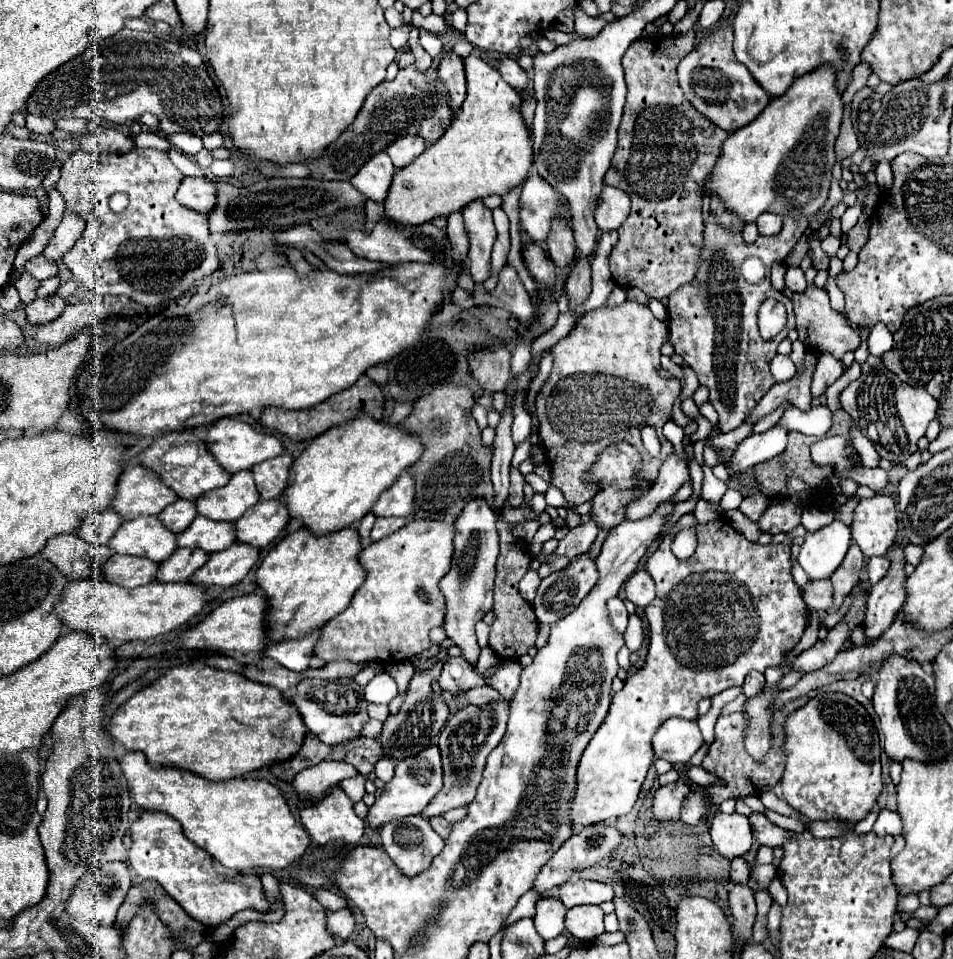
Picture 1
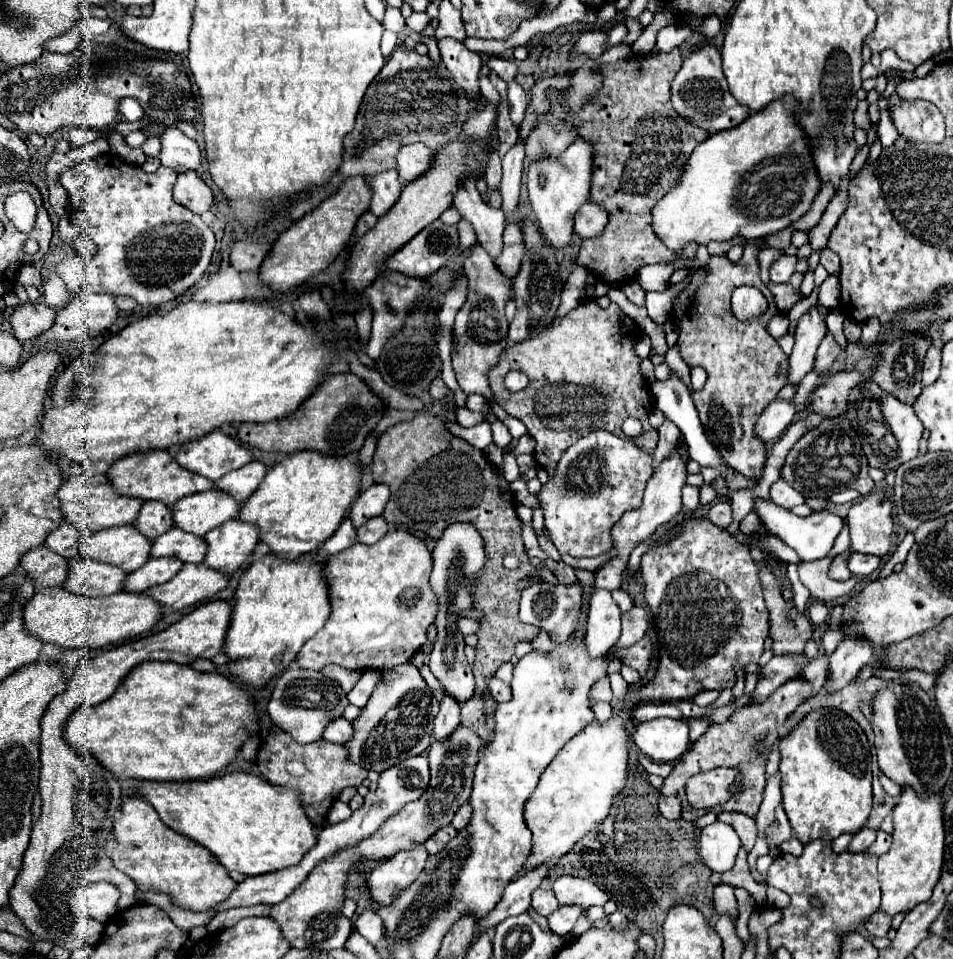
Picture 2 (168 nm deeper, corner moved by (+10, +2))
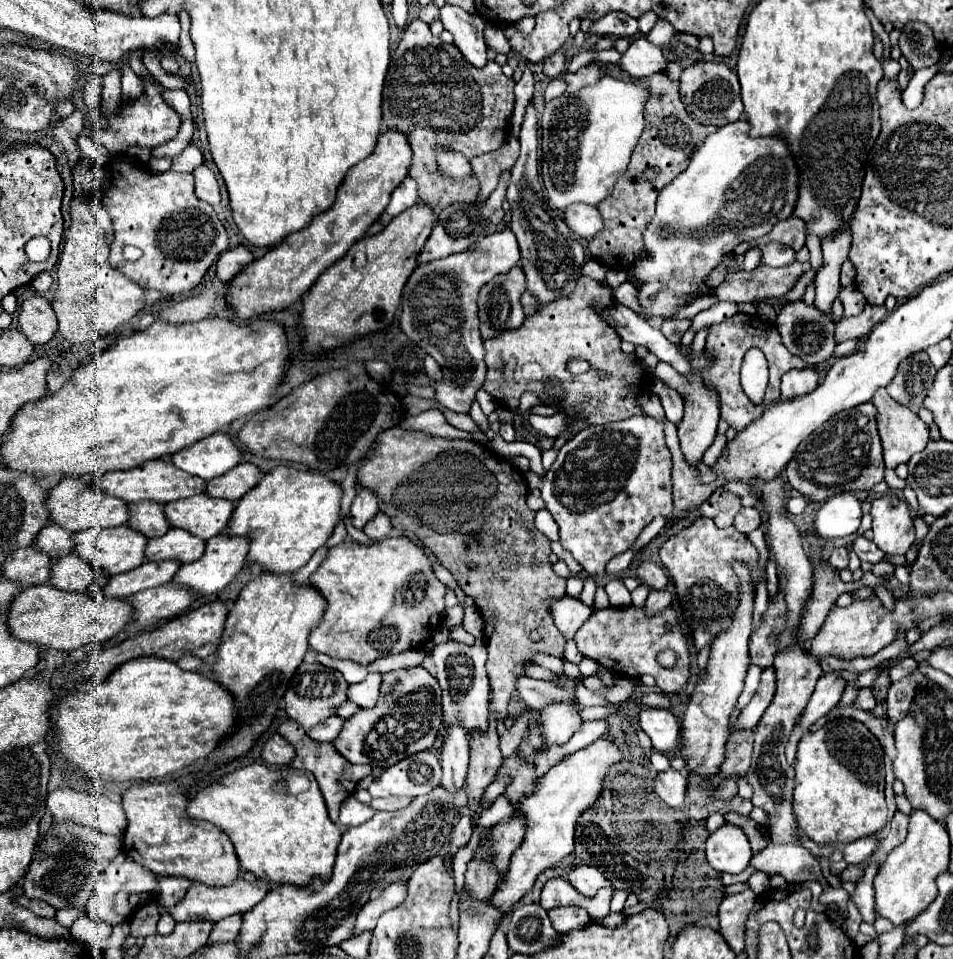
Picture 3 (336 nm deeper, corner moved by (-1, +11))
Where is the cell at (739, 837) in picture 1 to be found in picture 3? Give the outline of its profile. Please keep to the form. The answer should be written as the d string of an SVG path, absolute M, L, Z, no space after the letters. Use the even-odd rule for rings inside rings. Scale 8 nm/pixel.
M726 823L710 833L706 841L706 859L718 873L742 873L752 859L752 849L744 831Z

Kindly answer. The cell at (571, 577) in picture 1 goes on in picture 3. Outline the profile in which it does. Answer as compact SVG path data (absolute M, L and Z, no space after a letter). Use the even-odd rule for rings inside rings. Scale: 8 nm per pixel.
M562 597L552 603L552 617L564 639L572 639L580 625L592 615L592 609L572 597Z

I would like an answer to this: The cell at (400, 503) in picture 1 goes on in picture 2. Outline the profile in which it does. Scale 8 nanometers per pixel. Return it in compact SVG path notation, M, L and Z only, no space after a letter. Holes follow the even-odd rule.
M371 484L367 490L363 490L351 506L349 518L351 518L353 526L359 528L369 518L381 516L387 500L389 500L389 486L385 486L385 484Z

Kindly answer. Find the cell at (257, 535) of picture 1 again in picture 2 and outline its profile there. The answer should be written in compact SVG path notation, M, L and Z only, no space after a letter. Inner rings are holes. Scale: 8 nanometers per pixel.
M235 518L213 528L209 534L205 534L205 540L209 544L205 564L233 574L253 552L255 544L259 542L259 534L257 526Z

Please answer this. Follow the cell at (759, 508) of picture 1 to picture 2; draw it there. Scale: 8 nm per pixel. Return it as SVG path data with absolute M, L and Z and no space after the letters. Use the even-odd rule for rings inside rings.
M721 500L717 502L709 512L707 512L707 520L711 520L715 526L719 528L727 528L733 520L733 510L731 510L731 504L729 500Z

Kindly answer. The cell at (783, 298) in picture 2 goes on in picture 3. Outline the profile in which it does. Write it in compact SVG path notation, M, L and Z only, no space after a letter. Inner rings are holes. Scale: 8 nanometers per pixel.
M794 261L792 265L778 267L778 269L768 269L768 267L756 267L754 271L740 271L740 273L730 273L726 275L724 283L716 289L716 295L720 301L764 301L772 297L782 297L788 293L798 277L808 271L808 263L798 263Z

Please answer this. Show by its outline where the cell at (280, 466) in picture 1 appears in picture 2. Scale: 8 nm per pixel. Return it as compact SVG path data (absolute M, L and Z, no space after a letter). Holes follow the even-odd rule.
M253 460L241 468L225 474L221 480L215 482L215 488L229 492L239 502L245 502L257 490L257 486L263 482L265 474L267 474L267 466L259 460Z

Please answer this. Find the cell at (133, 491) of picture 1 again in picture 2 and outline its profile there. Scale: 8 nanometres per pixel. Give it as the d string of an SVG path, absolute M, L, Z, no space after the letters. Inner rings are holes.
M87 472L69 476L69 480L59 488L57 498L61 502L61 510L63 510L63 516L67 518L67 522L75 524L79 530L89 528L93 532L135 522L141 506L145 504L145 502L141 502L141 498L121 498L121 494L117 494L117 490L113 490L113 486L109 486L109 478L105 478L105 474L89 476Z

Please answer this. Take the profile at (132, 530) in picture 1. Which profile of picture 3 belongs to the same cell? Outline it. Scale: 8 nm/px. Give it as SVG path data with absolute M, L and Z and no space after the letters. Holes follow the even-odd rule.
M120 525L120 527L108 527L108 529L86 529L80 533L74 533L74 551L80 559L84 559L86 563L90 563L96 573L108 573L108 575L118 575L118 573L126 573L138 565L144 563L144 547L148 537L144 537L142 533Z

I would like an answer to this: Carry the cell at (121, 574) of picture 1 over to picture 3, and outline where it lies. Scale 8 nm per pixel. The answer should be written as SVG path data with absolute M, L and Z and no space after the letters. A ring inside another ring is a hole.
M74 553L62 559L52 559L50 583L60 591L72 591L72 593L80 591L82 593L92 581L100 581L100 585L104 585L108 579L110 579L108 575L96 573Z

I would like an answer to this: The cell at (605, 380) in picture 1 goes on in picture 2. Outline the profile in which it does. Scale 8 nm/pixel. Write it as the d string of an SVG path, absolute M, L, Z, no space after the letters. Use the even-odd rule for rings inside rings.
M585 300L573 312L565 314L563 318L555 318L553 324L547 330L543 330L541 334L537 334L535 338L509 346L501 354L499 364L495 368L491 368L489 380L491 380L491 390L495 396L495 402L499 402L509 416L519 418L527 426L529 436L533 436L537 442L535 460L541 468L547 470L547 474L551 478L553 478L553 470L557 468L557 462L561 460L561 454L573 442L577 442L581 436L585 436L593 430L609 430L617 436L623 436L621 424L627 416L635 416L643 422L643 434L637 436L635 442L637 442L637 446L641 446L641 450L645 450L647 454L653 454L653 450L657 446L657 430L649 424L649 414L653 410L649 384L645 382L645 378L639 372L641 358L633 352L635 338L631 338L631 336L637 336L637 334L639 334L637 330L625 328L623 314L617 304L611 304L609 308L603 310L595 304L595 300ZM497 370L525 372L529 376L527 388L521 392L515 392L515 394L507 392L503 388L501 376L497 376Z

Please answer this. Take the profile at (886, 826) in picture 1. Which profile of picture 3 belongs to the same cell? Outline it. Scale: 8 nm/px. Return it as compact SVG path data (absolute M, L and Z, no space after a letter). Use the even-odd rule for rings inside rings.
M864 837L864 839L858 839L858 841L852 841L844 847L844 861L848 865L860 865L864 863L872 851L876 847L876 837Z

